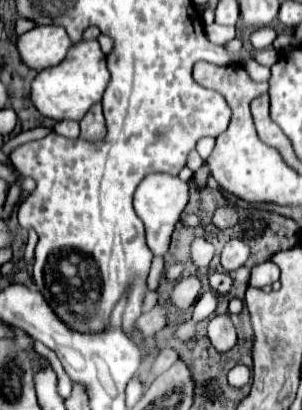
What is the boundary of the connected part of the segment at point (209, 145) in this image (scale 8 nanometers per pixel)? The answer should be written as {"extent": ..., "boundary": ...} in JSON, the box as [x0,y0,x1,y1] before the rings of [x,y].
{"extent":[196,137,215,161],"boundary":[[[203,137],[197,142],[196,150],[204,161],[207,161],[215,145],[215,139]]]}

